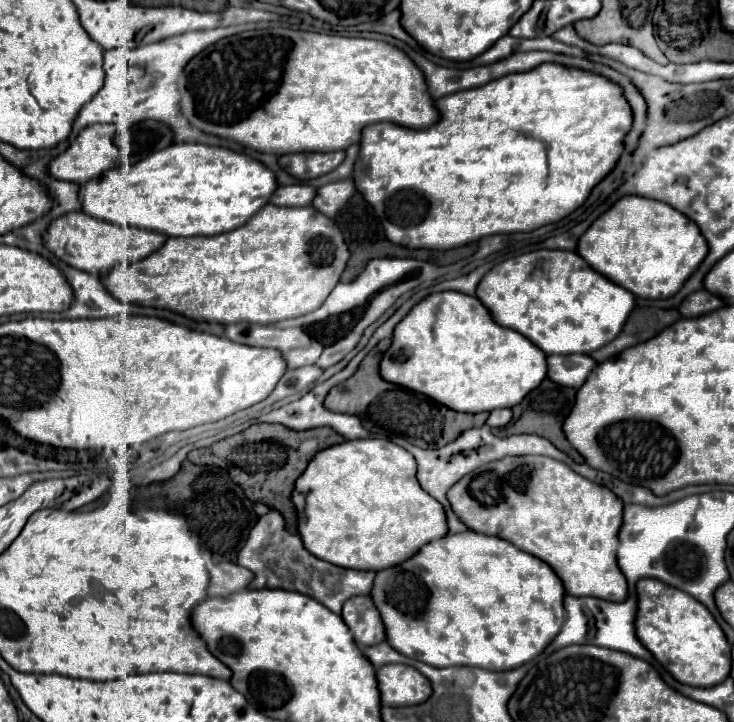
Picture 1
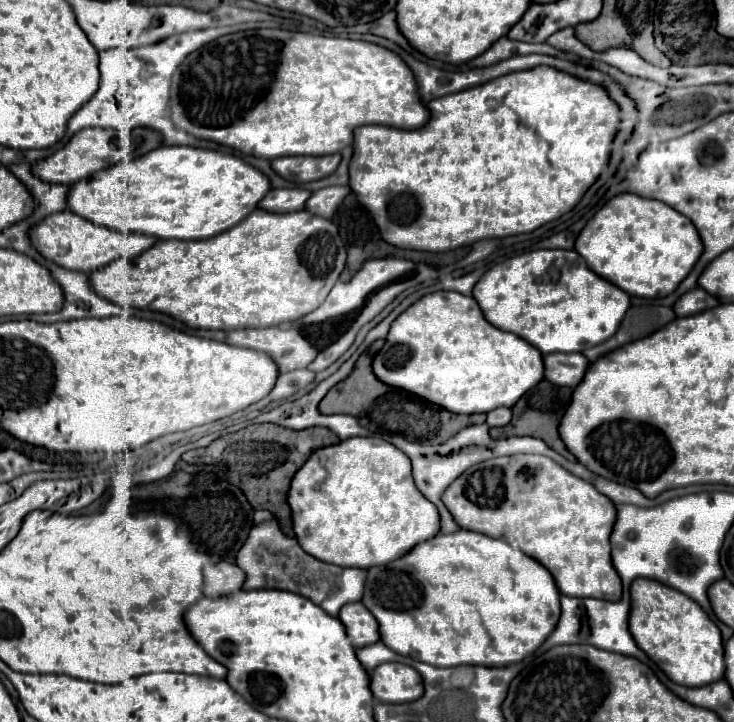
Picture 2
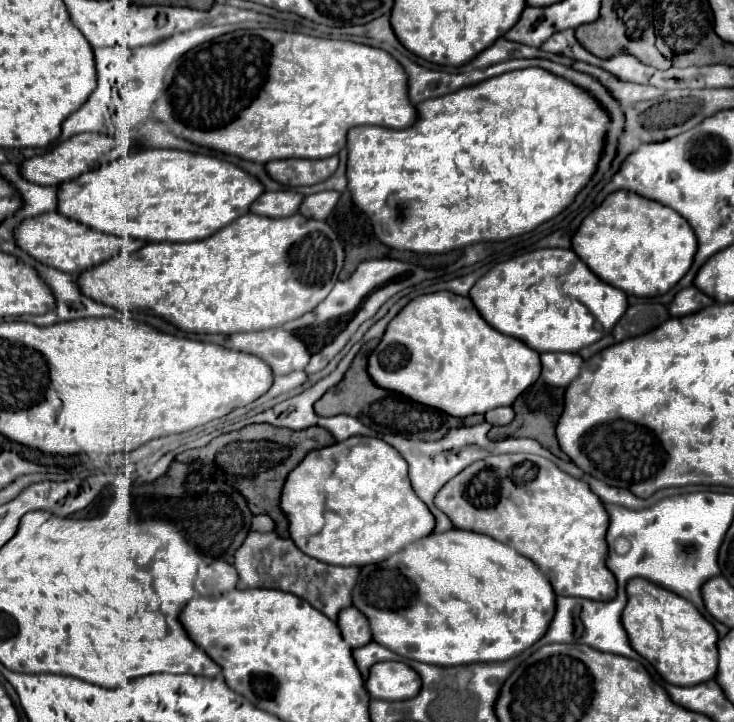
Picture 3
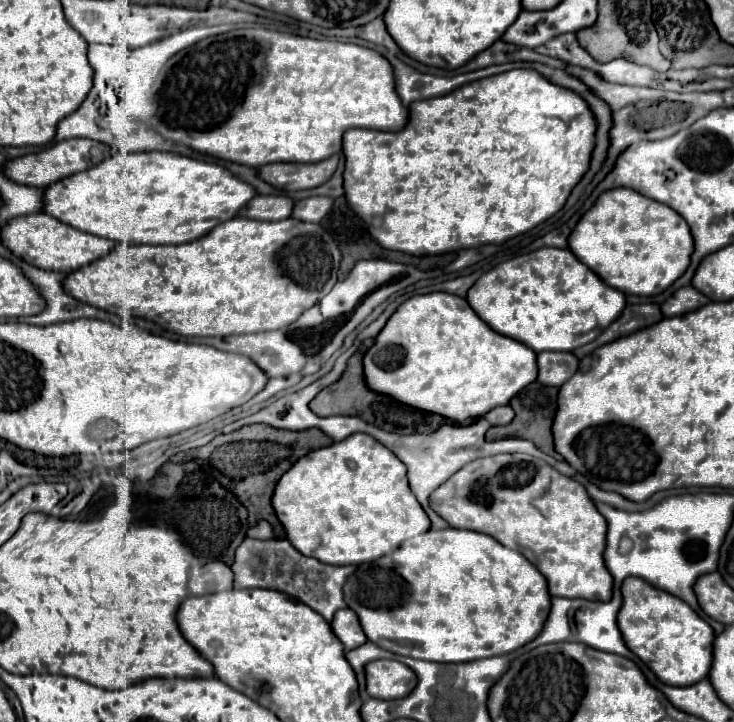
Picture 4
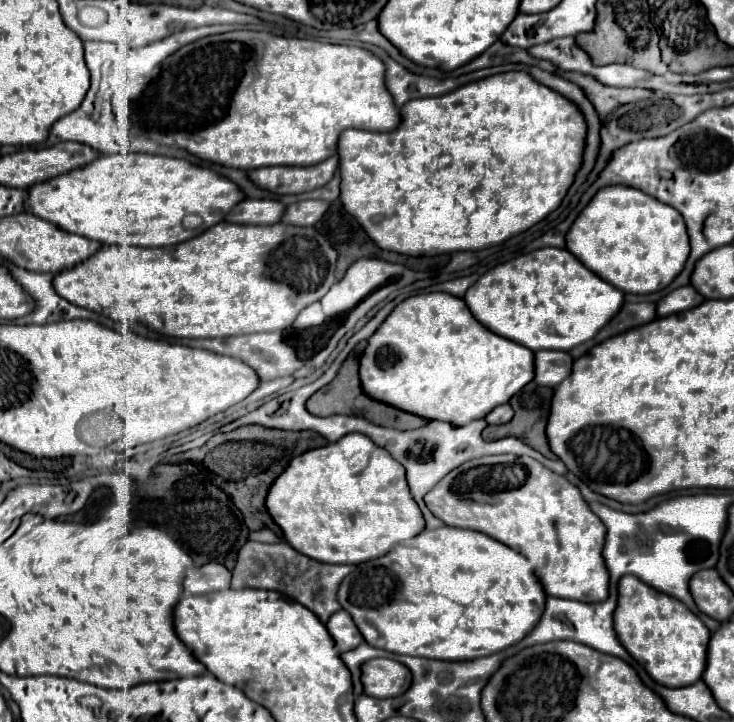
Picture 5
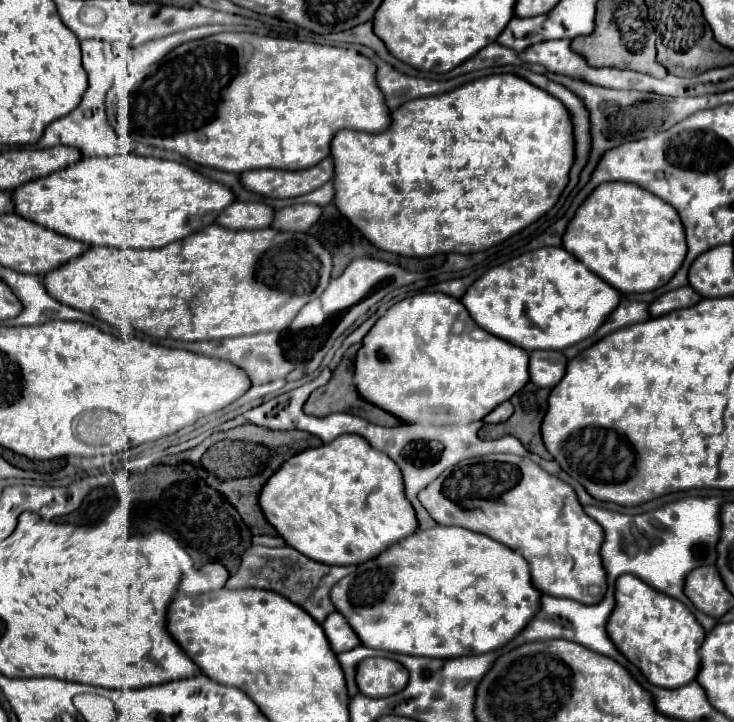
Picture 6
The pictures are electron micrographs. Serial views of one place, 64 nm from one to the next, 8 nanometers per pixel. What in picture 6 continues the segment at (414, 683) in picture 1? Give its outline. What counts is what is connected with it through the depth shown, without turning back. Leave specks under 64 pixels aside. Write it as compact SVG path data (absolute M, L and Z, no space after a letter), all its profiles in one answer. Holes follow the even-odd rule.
M366 658L356 666L356 684L364 696L382 698L400 692L408 682L408 670L390 658Z

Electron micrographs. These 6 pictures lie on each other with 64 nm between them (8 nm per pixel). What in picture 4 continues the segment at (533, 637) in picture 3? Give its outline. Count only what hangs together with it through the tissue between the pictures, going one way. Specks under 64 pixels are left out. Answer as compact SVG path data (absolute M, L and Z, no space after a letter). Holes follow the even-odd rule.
M428 530L406 540L394 552L360 564L344 584L344 600L362 620L366 638L400 656L428 662L470 662L514 652L534 640L550 612L546 578L520 552L506 548L488 534L472 530Z

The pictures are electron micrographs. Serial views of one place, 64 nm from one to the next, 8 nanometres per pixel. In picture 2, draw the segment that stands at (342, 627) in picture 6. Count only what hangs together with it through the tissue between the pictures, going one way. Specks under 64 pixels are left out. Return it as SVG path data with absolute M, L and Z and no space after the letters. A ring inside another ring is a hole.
M352 602L346 604L340 610L340 622L346 628L346 634L352 642L354 648L362 648L368 644L378 642L378 624L374 620L374 616L360 604L360 602Z

